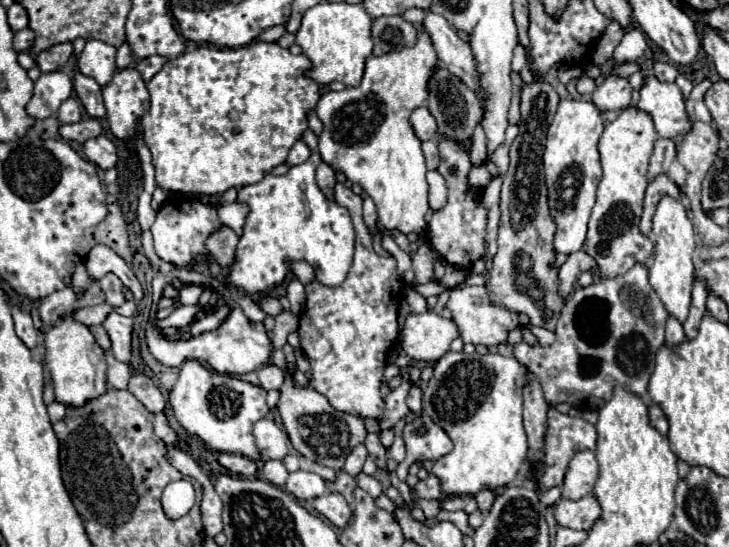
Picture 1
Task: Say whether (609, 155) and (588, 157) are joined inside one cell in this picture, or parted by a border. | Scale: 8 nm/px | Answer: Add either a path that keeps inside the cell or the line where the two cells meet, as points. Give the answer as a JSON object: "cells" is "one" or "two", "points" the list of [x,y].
{"cells":"two","points":[[586,237],[591,210],[596,202],[597,186],[603,175],[598,143],[600,142],[606,122]]}

